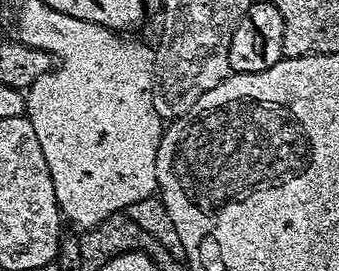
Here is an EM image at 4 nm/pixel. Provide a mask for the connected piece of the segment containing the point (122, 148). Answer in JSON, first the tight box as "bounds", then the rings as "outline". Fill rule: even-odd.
{"bounds":[25,17,163,229],"outline":[[[70,17],[69,23],[65,23],[65,27],[69,27],[69,35],[61,35],[61,43],[57,43],[57,39],[53,39],[53,47],[49,47],[47,53],[54,60],[57,59],[61,64],[54,66],[45,75],[39,77],[34,81],[30,87],[27,88],[27,94],[25,97],[25,109],[27,112],[27,117],[31,121],[31,125],[35,129],[35,137],[39,137],[39,145],[43,148],[43,157],[47,157],[47,169],[51,173],[51,181],[55,185],[55,197],[57,198],[57,203],[61,206],[61,214],[64,216],[66,220],[69,219],[73,223],[78,223],[81,229],[86,229],[90,227],[99,226],[100,223],[105,219],[111,217],[113,214],[117,212],[124,212],[126,209],[130,209],[129,207],[133,207],[136,203],[141,203],[145,198],[148,197],[149,194],[154,194],[157,191],[157,150],[161,148],[161,141],[163,138],[163,121],[158,115],[155,113],[155,105],[153,104],[153,89],[155,86],[155,51],[152,46],[149,47],[145,43],[136,43],[133,39],[127,39],[131,37],[122,37],[118,32],[110,31],[105,28],[103,25],[99,25],[97,23],[93,23],[90,19],[80,19],[79,17]]]}

